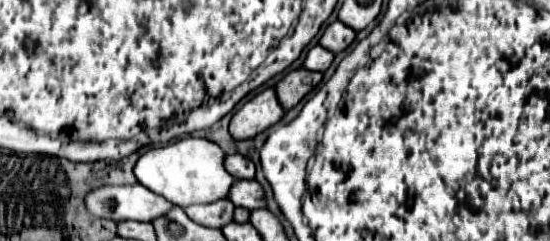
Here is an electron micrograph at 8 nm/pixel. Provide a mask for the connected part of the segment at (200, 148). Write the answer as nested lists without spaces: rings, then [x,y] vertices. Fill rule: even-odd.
[[[185,137],[163,147],[153,147],[141,155],[135,165],[135,175],[141,185],[185,209],[193,203],[215,203],[219,199],[227,199],[235,179],[225,171],[223,159],[223,149],[213,141]]]

